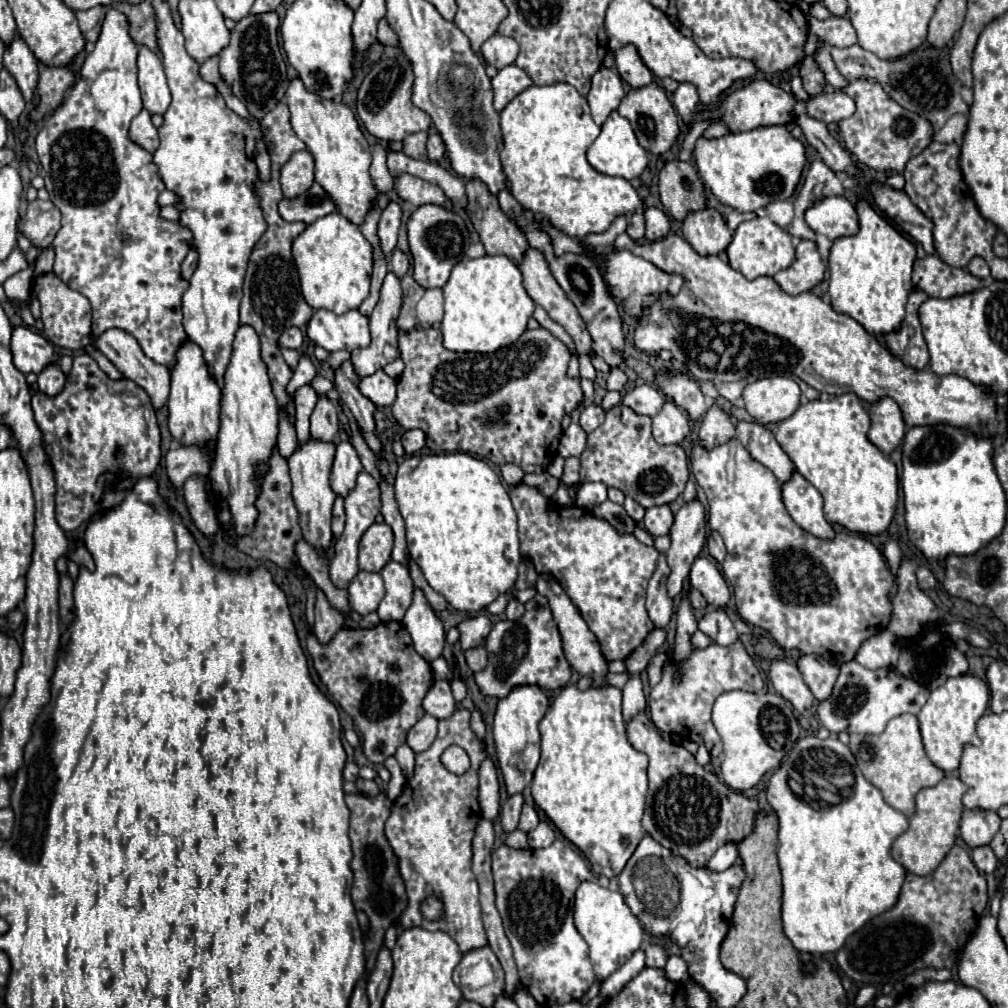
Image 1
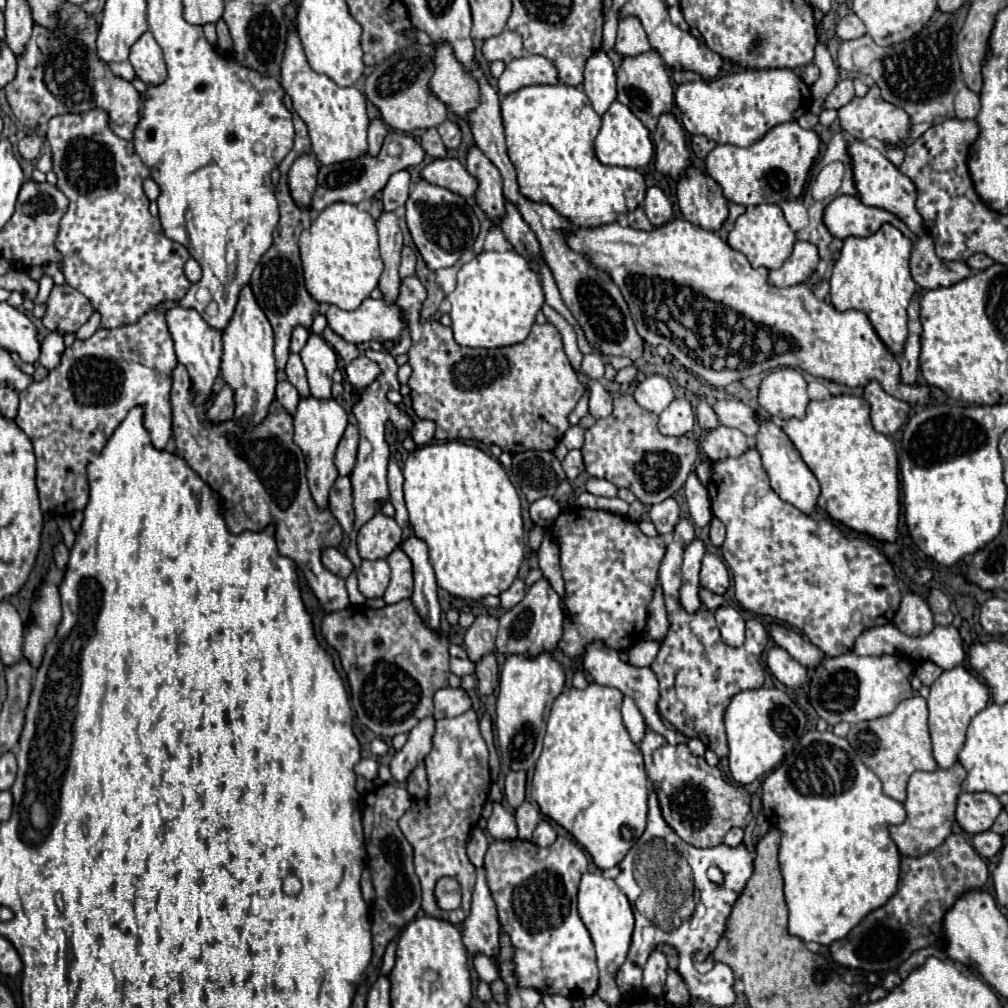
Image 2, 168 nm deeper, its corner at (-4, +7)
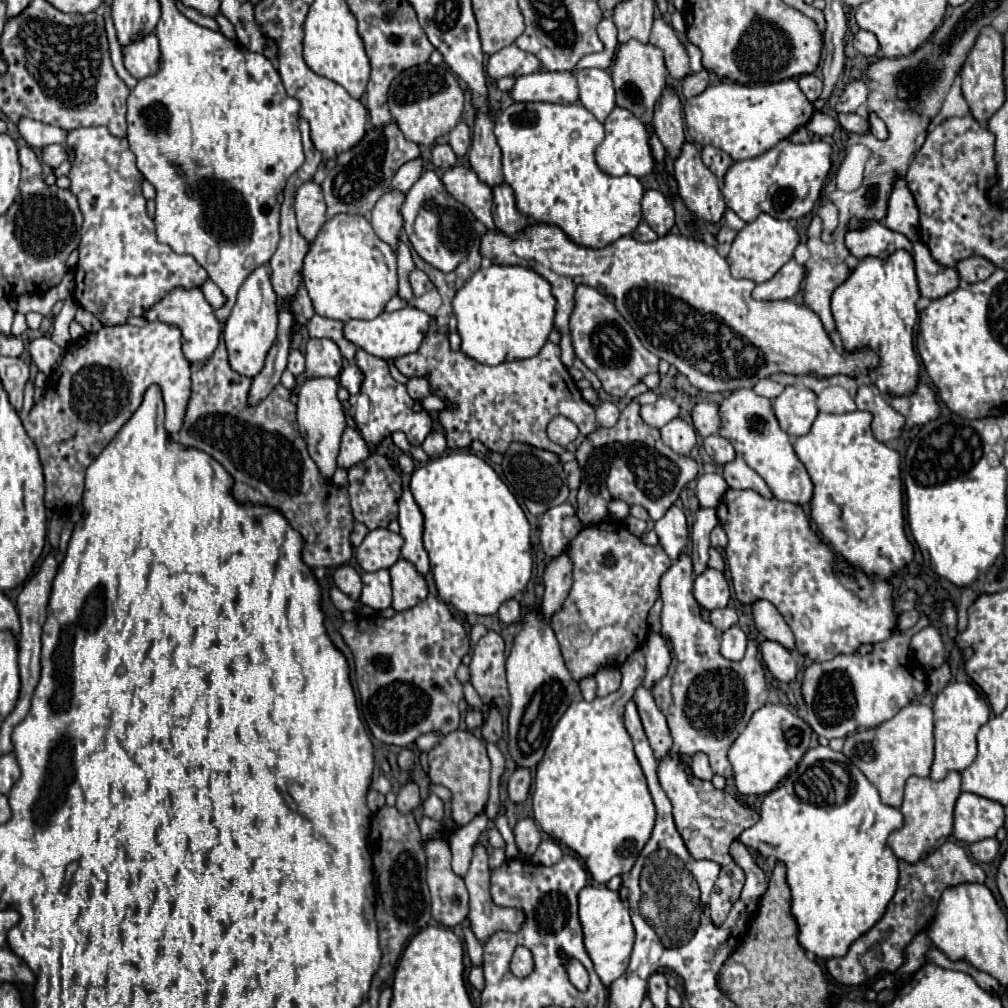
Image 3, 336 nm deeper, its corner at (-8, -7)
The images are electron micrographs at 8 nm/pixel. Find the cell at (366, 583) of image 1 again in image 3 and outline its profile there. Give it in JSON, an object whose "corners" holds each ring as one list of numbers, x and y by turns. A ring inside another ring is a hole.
{"corners":[[380,569,376,573,362,573,362,595,360,601,376,611,388,609,392,603,392,589,390,589,390,573,388,569]]}

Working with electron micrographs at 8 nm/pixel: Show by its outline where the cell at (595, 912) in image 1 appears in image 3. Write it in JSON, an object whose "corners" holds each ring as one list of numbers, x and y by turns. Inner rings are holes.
{"corners":[[586,885,580,895,580,923,584,929,584,945,594,961,594,969,604,983,610,987,628,967,628,959,634,945,634,927,630,921,628,909,622,905,616,891,610,891,606,885]]}

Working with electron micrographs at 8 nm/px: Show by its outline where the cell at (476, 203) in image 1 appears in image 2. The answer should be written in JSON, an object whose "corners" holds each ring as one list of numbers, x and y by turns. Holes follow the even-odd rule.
{"corners":[[472,145,468,149,466,169,468,169,468,173,472,173,478,179,478,191,476,191,478,205,492,219,492,223,498,225,500,217,504,215,504,193,502,193,502,175,500,175,500,171,478,149,478,145]]}

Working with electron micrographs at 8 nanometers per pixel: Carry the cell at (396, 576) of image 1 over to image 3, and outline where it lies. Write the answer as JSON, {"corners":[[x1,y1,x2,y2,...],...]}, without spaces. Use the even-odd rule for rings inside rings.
{"corners":[[398,559,390,567,390,577,392,577,392,593,394,593,392,597,394,611,406,611,414,607,418,601,426,599,428,585,410,561]]}

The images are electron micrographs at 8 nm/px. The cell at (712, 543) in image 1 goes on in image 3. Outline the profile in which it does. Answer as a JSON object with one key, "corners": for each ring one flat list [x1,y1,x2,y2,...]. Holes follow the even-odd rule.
{"corners":[[716,525,716,527,712,529,712,533,710,533,710,543,712,543,712,547,726,549,728,539,726,539,726,533,724,533,724,529,722,529,720,525]]}

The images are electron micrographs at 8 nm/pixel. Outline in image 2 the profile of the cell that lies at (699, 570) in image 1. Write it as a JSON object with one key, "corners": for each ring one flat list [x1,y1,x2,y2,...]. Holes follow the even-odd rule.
{"corners":[[706,553,702,559,702,569,700,569,700,587,712,593,724,595,728,585,730,585,730,577,728,577,728,569,722,557,714,553]]}

